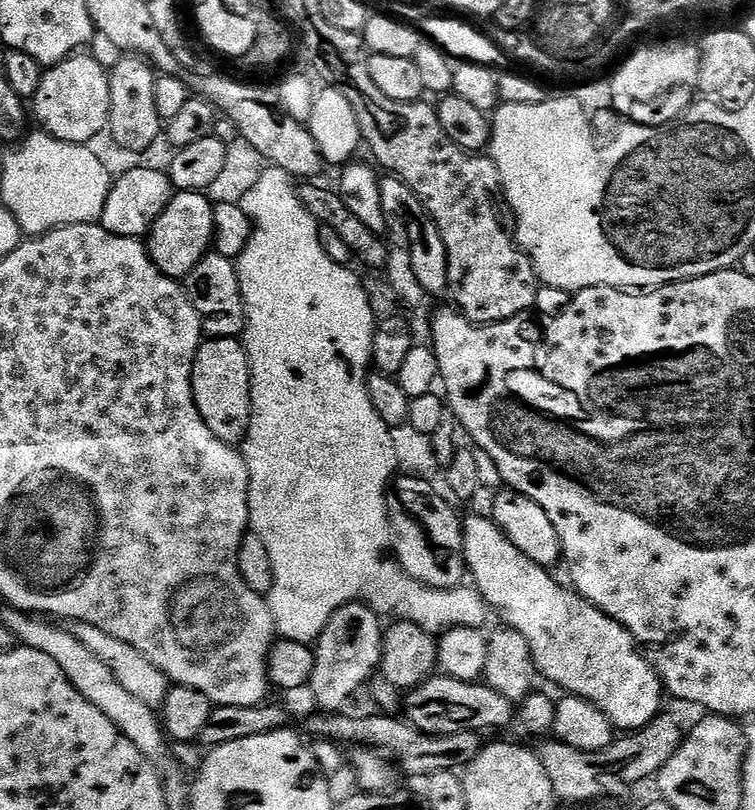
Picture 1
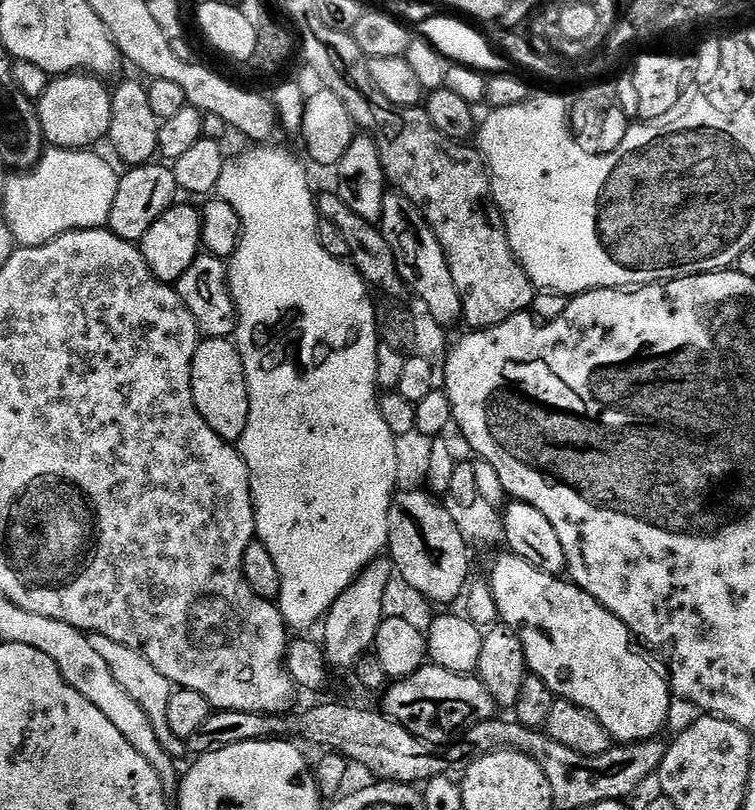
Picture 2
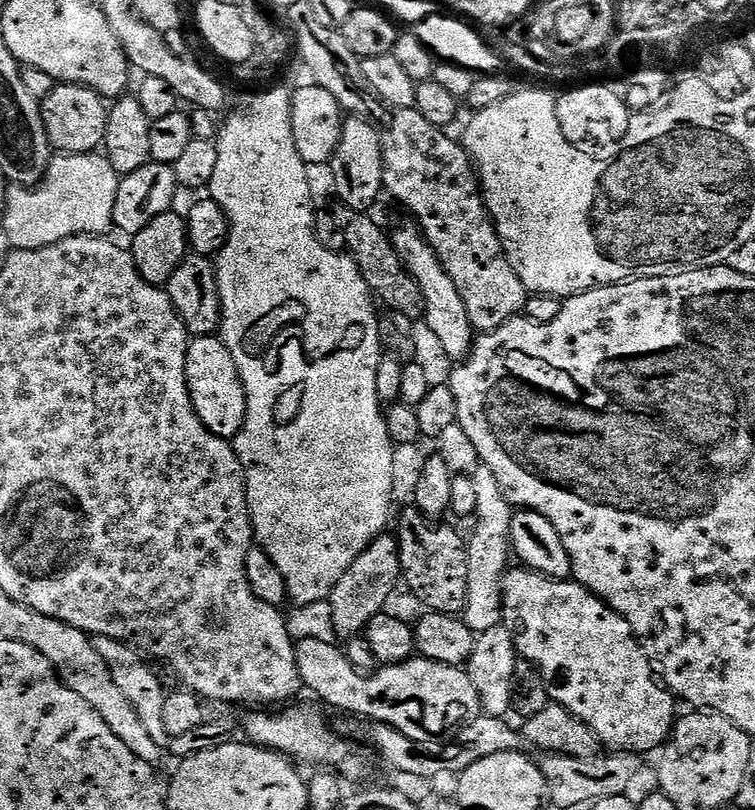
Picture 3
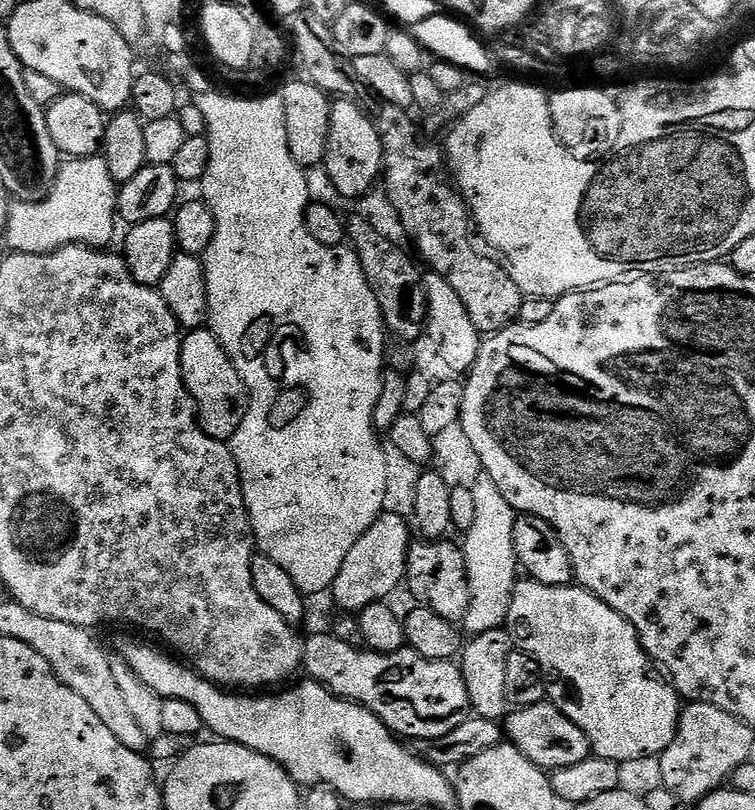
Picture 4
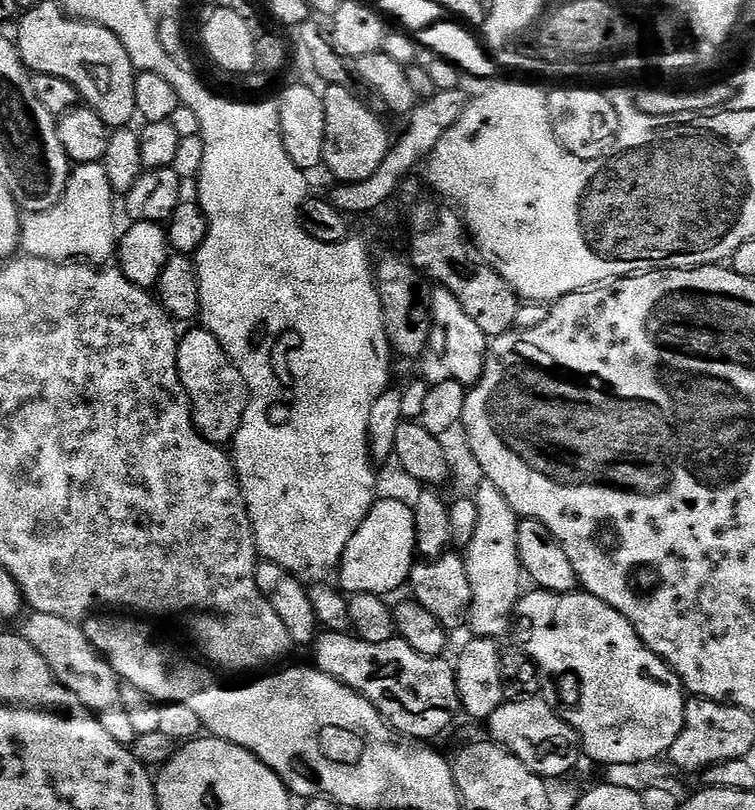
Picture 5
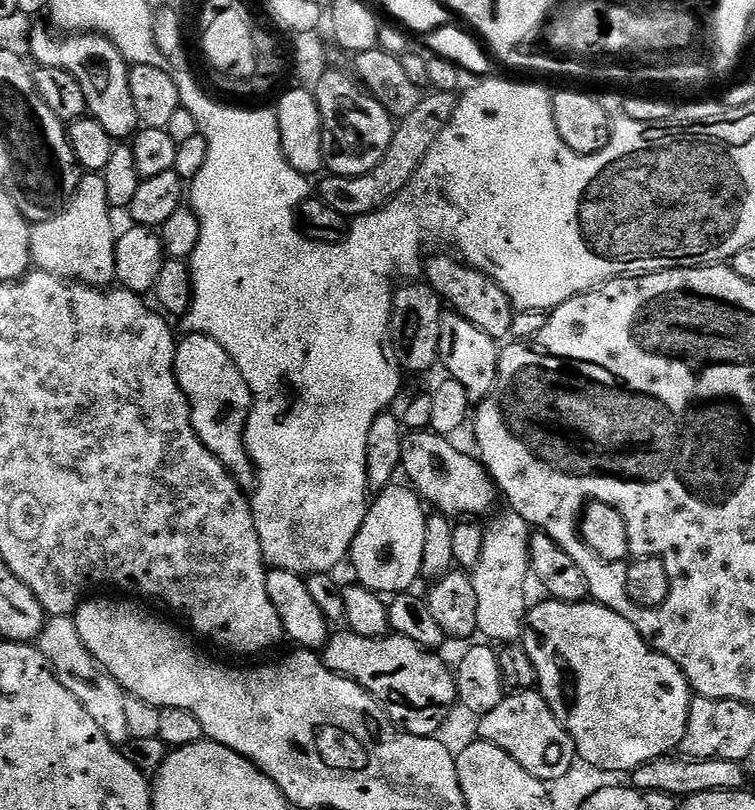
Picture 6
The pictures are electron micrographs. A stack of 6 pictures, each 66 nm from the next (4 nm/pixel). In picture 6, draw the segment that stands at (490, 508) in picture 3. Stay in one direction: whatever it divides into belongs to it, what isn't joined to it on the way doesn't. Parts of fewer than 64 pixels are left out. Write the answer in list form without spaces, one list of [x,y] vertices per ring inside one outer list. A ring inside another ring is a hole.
[[[505,511],[505,516],[497,524],[487,525],[482,542],[482,558],[478,566],[471,569],[470,575],[474,582],[474,590],[478,594],[478,633],[488,642],[516,642],[521,639],[524,631],[524,617],[528,615],[530,599],[524,593],[524,587],[530,584],[530,565],[528,562],[528,543],[532,537],[530,525],[526,518],[517,512]]]

